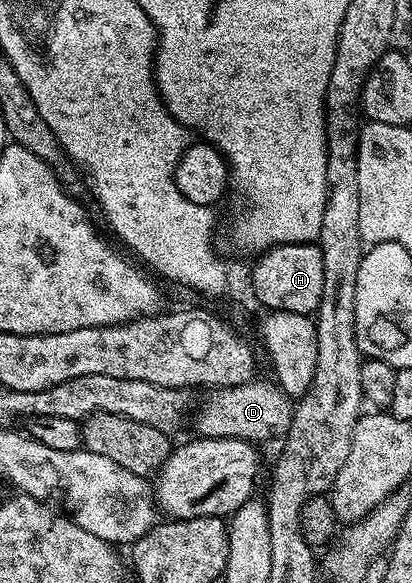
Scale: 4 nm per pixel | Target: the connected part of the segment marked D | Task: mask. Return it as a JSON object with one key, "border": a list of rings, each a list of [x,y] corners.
{"border":[[[254,379],[246,385],[226,389],[210,388],[193,413],[197,437],[218,437],[262,443],[272,437],[284,438],[293,422],[294,402],[272,380]]]}

